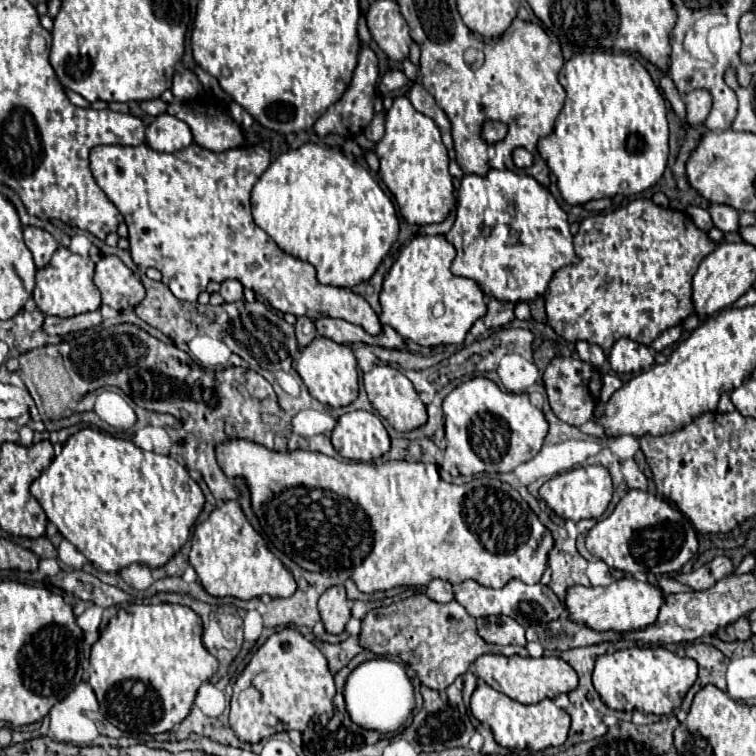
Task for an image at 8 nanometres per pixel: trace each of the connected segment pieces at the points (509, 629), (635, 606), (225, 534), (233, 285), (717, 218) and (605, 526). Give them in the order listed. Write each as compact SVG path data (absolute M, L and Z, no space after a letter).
M489 615L477 619L477 631L487 643L495 645L527 645L525 629L509 617L503 615Z
M623 577L609 587L583 587L573 585L565 593L565 609L569 621L583 623L593 631L629 631L643 629L657 619L657 611L663 603L663 595L657 587L647 581L637 581L633 577Z
M227 501L221 507L213 509L211 515L195 527L191 537L189 563L197 571L205 591L215 597L289 597L297 589L293 575L289 575L285 565L267 549L261 535L245 519L237 501Z
M227 279L221 283L221 291L219 295L227 301L227 303L235 303L239 299L243 299L243 285L235 279Z
M711 203L707 207L707 211L709 211L717 229L721 229L723 233L737 233L737 229L739 229L739 223L737 223L739 221L739 211L737 209L733 209L729 205Z
M637 489L629 491L609 517L597 521L597 525L587 533L585 541L587 551L593 557L631 575L675 573L697 553L699 547L693 525L685 515L681 515L679 509L653 493Z

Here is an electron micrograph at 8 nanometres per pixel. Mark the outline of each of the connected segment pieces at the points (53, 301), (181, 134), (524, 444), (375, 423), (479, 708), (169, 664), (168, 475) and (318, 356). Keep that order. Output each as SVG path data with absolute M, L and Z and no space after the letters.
M59 247L51 261L37 269L37 285L33 291L33 299L37 309L43 315L57 315L57 317L73 317L87 311L97 311L101 307L101 293L93 283L95 263L89 257L81 257L71 253L67 247Z
M161 113L149 127L147 127L147 137L145 143L153 147L155 151L179 151L185 149L193 143L193 135L187 123L181 119Z
M475 377L455 387L443 399L443 413L447 439L445 461L455 465L459 475L513 471L537 455L549 429L543 411L531 405L527 393L505 393L485 377Z
M349 411L341 415L331 431L335 451L351 461L373 461L389 451L389 435L377 415Z
M479 681L477 689L471 695L471 713L481 723L487 723L495 735L495 741L507 749L541 751L547 747L561 747L569 733L569 715L565 715L565 711L551 699L543 699L535 705L523 705L483 681Z
M159 603L159 605L127 605L127 607L121 607L117 617L113 617L107 627L101 631L99 639L93 643L91 647L91 657L89 657L89 685L93 687L95 695L97 695L97 701L99 701L99 707L101 707L101 713L103 717L113 723L115 727L119 727L123 733L127 735L141 735L141 733L167 733L167 731L173 731L173 727L177 727L181 723L181 719L185 719L185 715L189 715L191 707L193 707L193 701L195 701L195 693L197 689L207 683L213 673L217 671L217 659L205 649L203 641L201 641L201 635L203 635L203 623L201 623L201 617L185 607L185 605L177 605L177 603Z
M81 429L79 433L75 433L73 437L69 437L69 441L63 445L63 451L53 459L53 463L31 483L31 495L39 501L39 505L43 507L43 511L47 513L49 521L59 529L59 533L71 541L93 565L97 565L99 569L103 571L119 571L131 563L141 563L141 565L147 565L151 569L155 567L163 567L183 545L185 541L189 539L191 535L191 527L195 525L201 509L203 509L203 491L199 489L199 485L189 477L189 471L177 463L173 457L169 455L159 455L159 453L153 453L153 451L143 451L139 447L135 447L131 441L127 439L115 439L111 435L105 435L97 429Z
M315 337L295 359L295 371L301 375L303 383L307 385L309 393L323 405L329 407L345 407L357 399L359 391L359 373L357 373L357 359L353 349L343 343L335 343L325 337Z

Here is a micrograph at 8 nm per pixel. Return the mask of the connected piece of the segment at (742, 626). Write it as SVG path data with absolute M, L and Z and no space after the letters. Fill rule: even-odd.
M741 617L741 619L737 619L735 623L731 623L729 627L721 629L721 633L715 635L715 637L723 639L723 641L733 641L733 637L745 641L745 639L749 639L749 635L753 635L753 633L751 633L751 627L749 627L749 619L747 619L747 617ZM725 635L729 635L729 637L725 637Z

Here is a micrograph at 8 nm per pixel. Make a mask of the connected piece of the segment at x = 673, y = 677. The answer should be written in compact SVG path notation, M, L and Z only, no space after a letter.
M629 647L623 651L615 651L613 655L605 653L595 661L593 671L595 691L609 709L613 711L639 709L643 713L653 715L673 713L681 705L683 697L687 695L695 679L697 679L697 663L689 657L679 657L677 653L665 647L657 649Z

